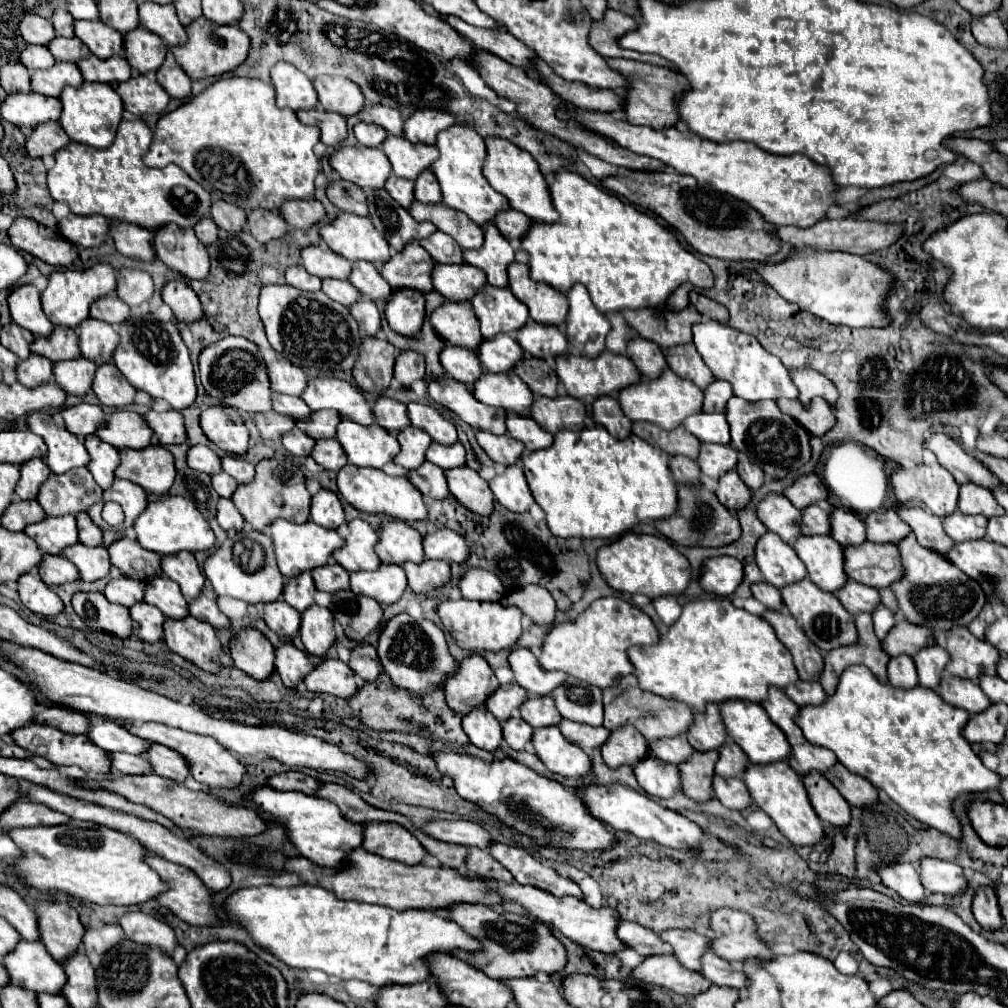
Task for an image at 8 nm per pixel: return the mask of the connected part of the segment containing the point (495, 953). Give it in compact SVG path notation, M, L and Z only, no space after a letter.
M483 904L451 906L447 912L451 920L463 926L467 934L473 934L473 938L477 938L485 946L485 954L469 954L469 958L463 958L463 960L477 966L489 978L497 978L497 980L533 978L539 972L551 976L563 970L563 966L567 964L565 946L551 934L547 924L531 916L519 916L511 912L499 914Z

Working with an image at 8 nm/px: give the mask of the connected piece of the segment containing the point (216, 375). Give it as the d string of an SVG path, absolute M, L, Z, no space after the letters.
M225 336L199 354L201 384L209 396L217 398L221 406L235 406L249 414L271 410L271 390L265 374L265 362L257 346L241 336Z

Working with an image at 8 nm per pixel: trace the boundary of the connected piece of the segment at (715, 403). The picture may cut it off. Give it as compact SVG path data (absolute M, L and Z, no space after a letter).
M713 380L703 392L705 392L705 400L703 400L705 412L713 412L713 410L725 412L725 402L729 400L729 396L733 396L733 390L725 380Z

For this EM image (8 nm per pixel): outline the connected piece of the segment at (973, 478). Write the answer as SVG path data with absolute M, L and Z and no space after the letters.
M935 432L923 442L923 446L937 456L939 464L943 468L947 468L959 484L973 482L983 488L1001 486L1001 482L997 482L997 478L989 476L989 470L985 470L985 466L981 466L981 462L977 462L975 458L969 458L969 454L965 454L963 448L947 434Z

